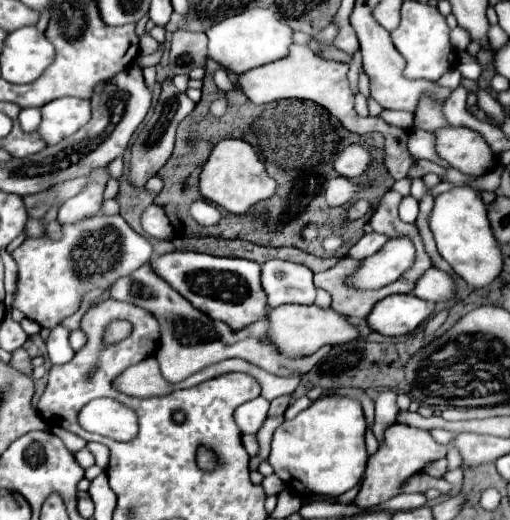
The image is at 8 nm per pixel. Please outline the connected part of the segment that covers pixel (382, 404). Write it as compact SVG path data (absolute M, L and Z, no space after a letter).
M385 390L377 396L375 400L375 424L373 424L373 434L379 440L379 444L383 442L383 434L387 430L389 424L397 422L397 406L395 406L395 398L397 394L393 390Z

